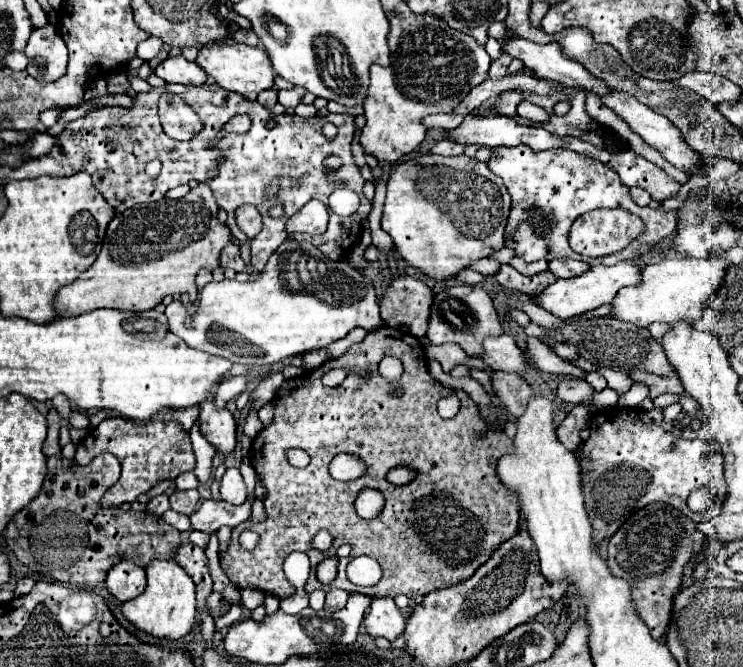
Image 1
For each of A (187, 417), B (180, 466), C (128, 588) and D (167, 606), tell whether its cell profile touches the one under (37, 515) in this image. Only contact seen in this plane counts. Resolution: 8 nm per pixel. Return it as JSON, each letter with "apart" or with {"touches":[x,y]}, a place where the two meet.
{"A":"apart","B":{"touches":[113,484]},"C":{"touches":[120,561]},"D":{"touches":[159,559]}}

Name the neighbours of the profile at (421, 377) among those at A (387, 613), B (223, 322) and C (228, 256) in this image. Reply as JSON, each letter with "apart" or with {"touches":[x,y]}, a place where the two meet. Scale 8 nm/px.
{"A":{"touches":[382,597]},"B":{"touches":[375,328]},"C":"apart"}

